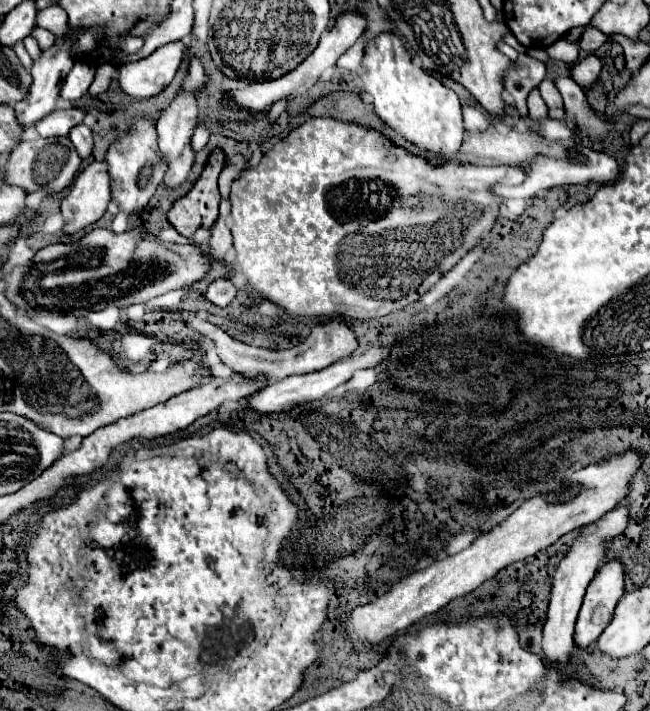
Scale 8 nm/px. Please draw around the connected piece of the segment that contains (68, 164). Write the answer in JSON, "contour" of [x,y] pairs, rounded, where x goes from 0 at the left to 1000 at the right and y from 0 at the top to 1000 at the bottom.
{"contour":[[[54,193],[32,198],[23,212],[14,218],[11,229],[2,238],[5,257],[29,260],[38,271],[60,269],[63,263],[72,263],[75,271],[94,271],[100,263],[106,263],[115,252],[115,243],[122,241],[125,224],[106,198],[106,193]]]}

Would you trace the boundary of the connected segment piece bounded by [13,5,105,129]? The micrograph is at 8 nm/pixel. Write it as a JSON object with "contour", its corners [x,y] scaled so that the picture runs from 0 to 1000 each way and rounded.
{"contour":[[[85,7],[85,10],[72,10],[66,15],[60,15],[55,24],[55,35],[75,41],[85,49],[85,60],[82,66],[63,72],[60,83],[51,89],[48,94],[48,105],[51,105],[51,120],[48,128],[42,134],[42,139],[35,139],[35,145],[26,145],[20,153],[26,159],[29,173],[35,173],[38,181],[45,181],[48,176],[54,176],[60,167],[66,167],[69,162],[75,162],[78,156],[85,156],[85,142],[91,136],[94,128],[94,117],[103,108],[103,103],[109,100],[109,94],[115,91],[115,86],[128,77],[134,77],[137,72],[146,72],[152,66],[152,55],[158,55],[162,41],[158,38],[109,38],[103,32],[103,18],[97,15],[97,10]]]}

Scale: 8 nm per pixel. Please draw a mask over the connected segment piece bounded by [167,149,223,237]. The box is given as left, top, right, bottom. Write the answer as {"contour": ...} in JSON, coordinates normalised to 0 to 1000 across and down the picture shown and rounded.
{"contour":[[[328,212],[312,246],[294,263],[294,269],[272,280],[257,297],[260,314],[282,331],[294,333],[306,319],[325,322],[337,305],[340,274],[334,266],[334,249],[343,238],[343,212]]]}

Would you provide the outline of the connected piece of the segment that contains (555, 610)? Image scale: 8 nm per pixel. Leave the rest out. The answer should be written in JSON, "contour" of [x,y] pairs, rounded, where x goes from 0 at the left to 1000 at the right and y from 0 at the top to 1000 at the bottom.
{"contour":[[[955,710],[955,713],[946,713],[943,719],[931,722],[922,733],[915,733],[909,738],[900,738],[891,747],[891,752],[882,758],[878,772],[869,778],[869,783],[857,795],[854,812],[851,812],[848,848],[845,848],[845,871],[842,871],[838,885],[835,885],[835,916],[838,916],[838,924],[845,930],[872,932],[875,916],[882,913],[882,885],[885,885],[888,862],[891,862],[894,848],[897,848],[900,828],[909,820],[909,814],[912,814],[915,803],[922,800],[922,795],[928,792],[934,764],[943,761],[946,755],[952,755],[965,744],[965,733],[968,733],[965,719],[968,719],[968,713]]]}

